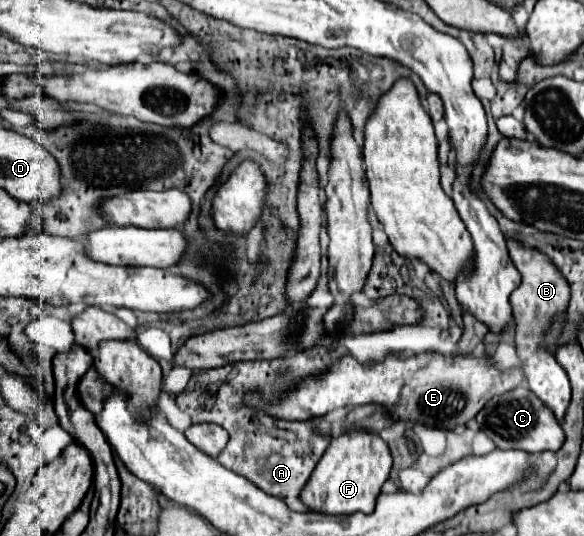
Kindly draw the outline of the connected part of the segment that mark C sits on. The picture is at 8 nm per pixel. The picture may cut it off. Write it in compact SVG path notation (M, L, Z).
M527 386L515 388L513 392L489 400L489 404L485 404L485 408L477 414L477 424L481 432L485 432L495 442L495 446L503 450L519 448L531 454L541 454L545 450L561 448L565 440L565 434L561 432L553 412Z

